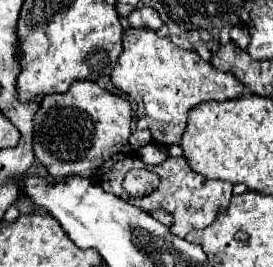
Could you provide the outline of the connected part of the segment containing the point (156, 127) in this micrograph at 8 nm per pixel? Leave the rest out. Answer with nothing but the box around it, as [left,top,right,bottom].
[111,28,243,146]

